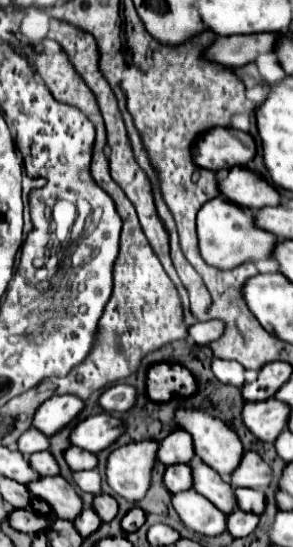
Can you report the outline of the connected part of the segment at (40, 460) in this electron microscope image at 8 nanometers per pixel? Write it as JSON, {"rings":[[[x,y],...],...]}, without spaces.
{"rings":[[[38,451],[38,453],[30,455],[28,461],[30,461],[32,469],[38,471],[40,475],[58,475],[58,463],[50,455],[50,451]]]}

